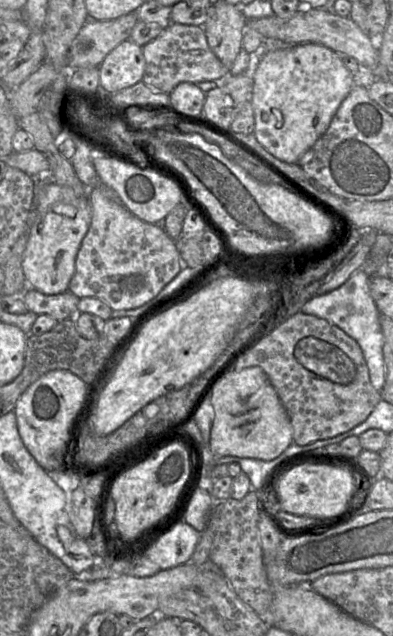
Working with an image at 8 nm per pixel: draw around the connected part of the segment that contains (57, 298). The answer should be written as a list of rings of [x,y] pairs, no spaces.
[[[27,288],[22,294],[22,299],[28,308],[37,315],[49,315],[58,321],[75,318],[78,303],[81,298],[69,290],[56,295],[46,295],[36,289]]]

